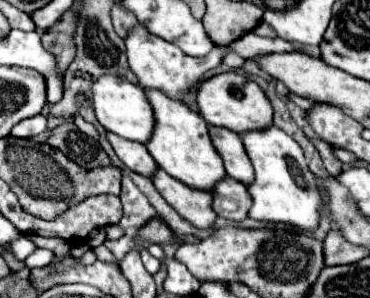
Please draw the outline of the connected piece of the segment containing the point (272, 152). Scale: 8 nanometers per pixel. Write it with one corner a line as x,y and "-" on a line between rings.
277,126
265,130
251,130
241,134
243,146
255,168
255,178
247,186
253,204
249,208
249,218
265,222
285,222
299,230
315,230
319,222
319,210
323,208
323,198
317,186
317,178
309,170
299,144
279,130

